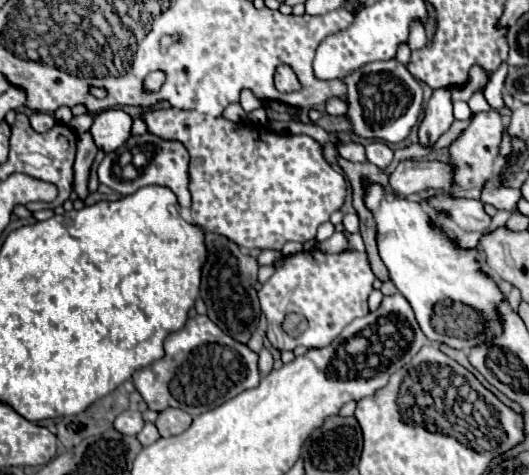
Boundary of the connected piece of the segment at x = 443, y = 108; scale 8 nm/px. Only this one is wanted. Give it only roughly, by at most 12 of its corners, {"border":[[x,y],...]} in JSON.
{"border":[[452,87],[434,91],[418,129],[432,147],[452,125]]}

